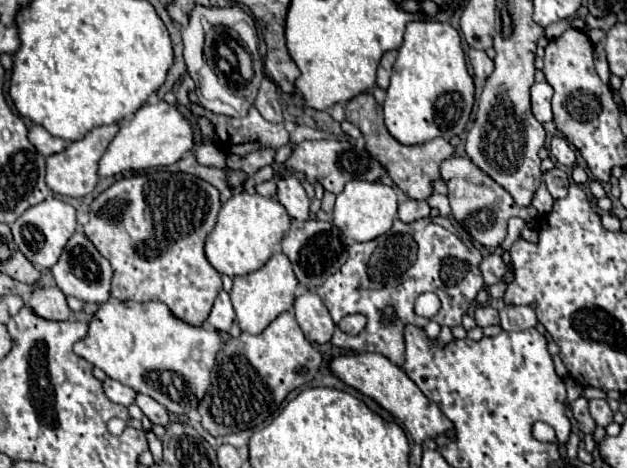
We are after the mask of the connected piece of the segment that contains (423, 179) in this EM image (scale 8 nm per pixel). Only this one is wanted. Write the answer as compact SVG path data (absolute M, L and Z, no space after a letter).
M361 93L349 101L345 105L345 119L361 129L369 155L389 171L389 177L405 195L409 195L411 199L427 199L433 193L431 179L439 177L439 163L453 155L453 147L445 139L433 139L431 143L425 143L421 147L405 147L397 143L389 135L383 123L383 109L371 93Z

